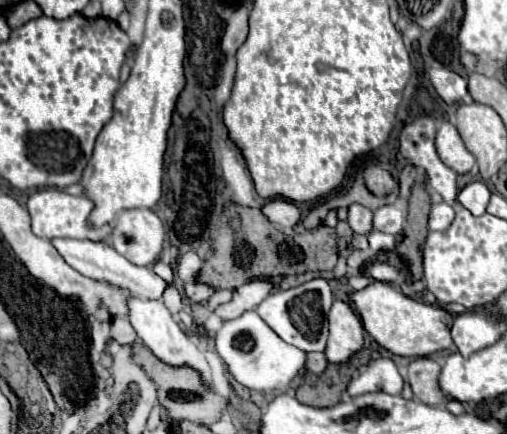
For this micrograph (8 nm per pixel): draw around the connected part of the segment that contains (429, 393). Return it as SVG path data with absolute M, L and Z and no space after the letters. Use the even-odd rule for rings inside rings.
M430 358L412 360L408 366L408 384L412 386L414 398L430 406L442 404L446 396L440 390L438 376L440 376L440 364L436 360Z

